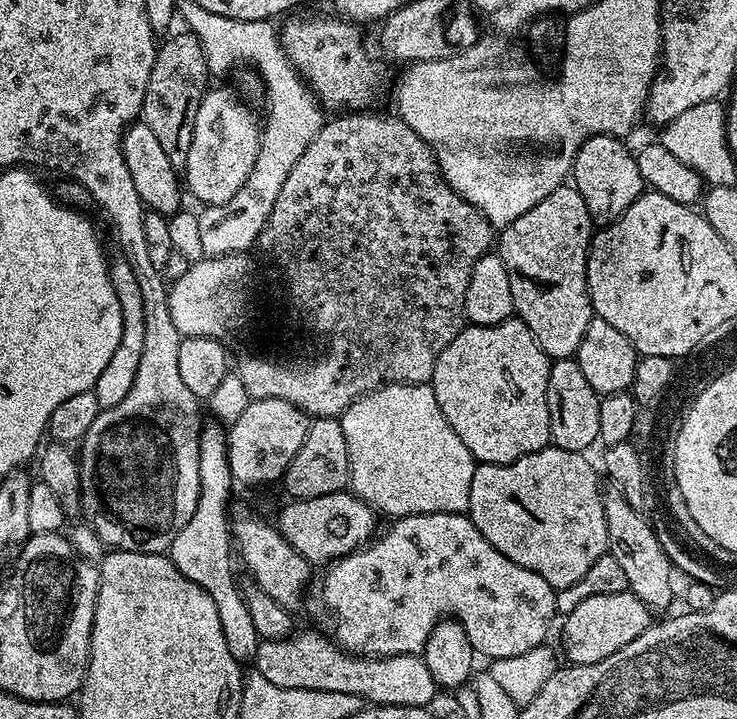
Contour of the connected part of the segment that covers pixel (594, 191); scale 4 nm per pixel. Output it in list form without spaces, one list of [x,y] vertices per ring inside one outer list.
[[[591,136],[572,163],[571,183],[578,194],[582,194],[582,202],[586,202],[586,210],[590,210],[593,225],[614,223],[646,191],[633,149],[628,149],[624,143],[623,139],[614,136]]]

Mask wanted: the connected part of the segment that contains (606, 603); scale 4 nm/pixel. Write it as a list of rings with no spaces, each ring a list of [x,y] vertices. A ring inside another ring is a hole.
[[[633,592],[618,594],[594,594],[594,598],[586,598],[586,602],[578,602],[572,612],[563,617],[564,620],[564,652],[572,664],[593,664],[614,650],[622,650],[626,642],[634,642],[638,634],[648,629],[650,610]]]

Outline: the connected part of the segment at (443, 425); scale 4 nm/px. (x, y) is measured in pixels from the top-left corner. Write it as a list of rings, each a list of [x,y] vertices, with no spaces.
[[[431,383],[427,384],[384,384],[374,391],[357,398],[353,404],[339,417],[342,426],[342,434],[346,434],[346,450],[350,454],[350,488],[361,500],[365,500],[377,513],[385,512],[388,518],[402,516],[417,516],[418,514],[434,514],[435,512],[463,512],[467,513],[470,502],[470,482],[474,478],[474,470],[477,461],[466,450],[462,438],[454,434],[454,426],[446,422],[446,414],[442,414],[442,406],[438,406],[438,398],[434,398],[434,390]]]

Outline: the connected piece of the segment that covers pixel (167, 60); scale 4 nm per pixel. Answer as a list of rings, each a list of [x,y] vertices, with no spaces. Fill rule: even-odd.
[[[181,30],[177,36],[171,36],[156,49],[154,70],[150,70],[150,82],[146,82],[142,123],[150,126],[158,138],[166,158],[170,158],[170,166],[182,170],[186,166],[186,158],[190,158],[194,114],[198,114],[198,106],[210,87],[210,73],[206,54],[202,54],[202,42],[198,42],[193,32]]]

